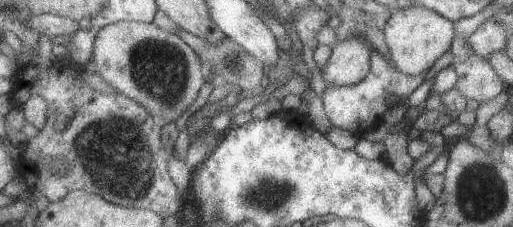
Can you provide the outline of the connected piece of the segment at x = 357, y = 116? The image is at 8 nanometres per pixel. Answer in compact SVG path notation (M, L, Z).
M372 49L371 73L363 81L352 86L326 87L322 96L325 113L332 126L347 129L358 136L382 121L382 115L385 115L385 111L389 109L385 107L385 95L387 93L407 97L417 87L421 87L423 81L425 81L425 74L412 76L403 73L394 65L393 59L387 61L381 53Z

